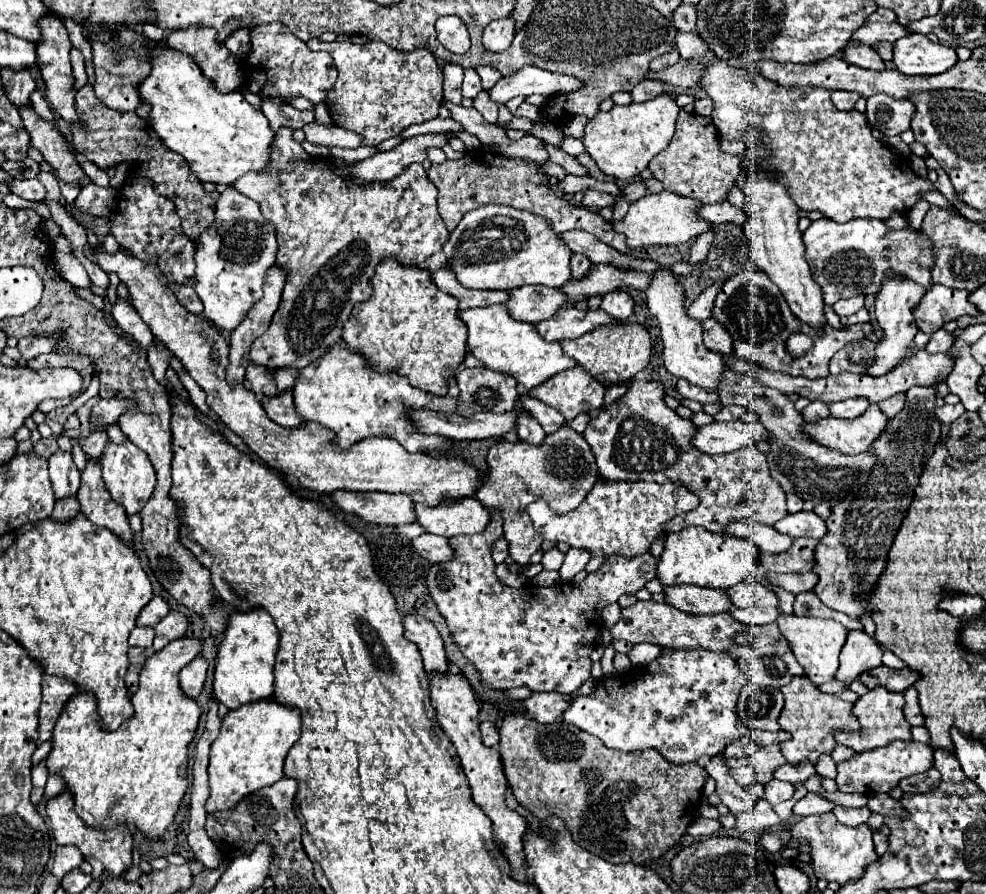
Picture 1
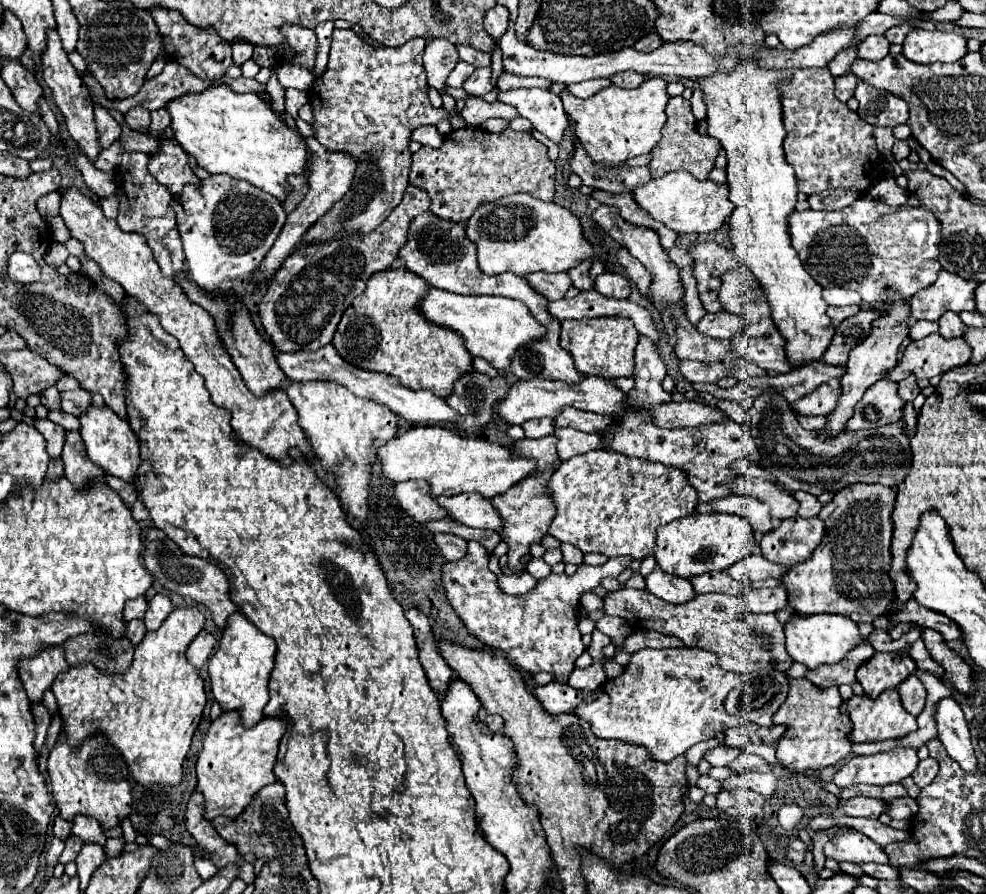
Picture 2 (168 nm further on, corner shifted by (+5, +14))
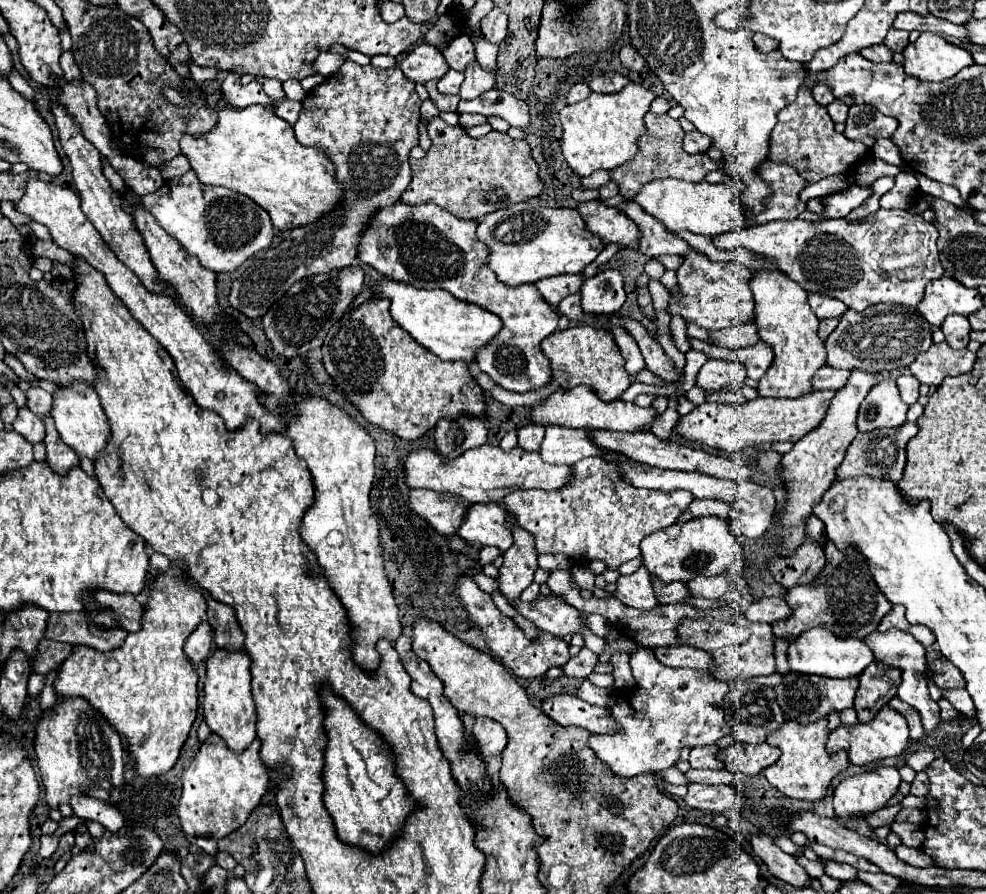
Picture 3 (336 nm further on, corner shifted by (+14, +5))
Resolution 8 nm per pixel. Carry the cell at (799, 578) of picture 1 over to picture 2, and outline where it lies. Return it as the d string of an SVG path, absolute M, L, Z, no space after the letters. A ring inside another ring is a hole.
M753 552L751 556L745 556L743 560L739 560L739 564L733 564L731 568L727 568L729 576L741 582L753 582L753 580L767 580L767 578L783 578L783 574L787 572L787 566L781 564L773 564L767 558L763 558L759 552Z

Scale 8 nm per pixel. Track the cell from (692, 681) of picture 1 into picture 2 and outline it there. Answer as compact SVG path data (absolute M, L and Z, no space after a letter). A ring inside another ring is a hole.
M665 648L665 650L639 650L631 656L631 662L625 666L623 674L601 684L591 702L579 704L573 714L587 720L597 738L617 738L631 744L645 746L653 760L669 762L679 754L685 754L693 744L709 740L723 732L725 728L739 726L743 720L725 712L723 700L727 692L741 684L741 674L727 672L719 666L717 654L703 648Z

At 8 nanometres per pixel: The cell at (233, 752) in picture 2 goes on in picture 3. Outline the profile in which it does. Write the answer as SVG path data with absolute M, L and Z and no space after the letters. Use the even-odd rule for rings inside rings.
M212 733L184 771L178 819L188 841L208 855L218 853L218 841L236 831L238 825L244 825L250 813L258 807L262 793L266 793L266 777L270 777L270 773L260 759L260 745L262 743L254 739L246 751L232 753L228 745Z

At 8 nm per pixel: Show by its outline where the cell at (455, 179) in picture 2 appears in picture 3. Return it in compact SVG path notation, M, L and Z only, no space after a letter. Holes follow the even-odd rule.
M440 117L428 125L432 147L424 159L410 159L412 183L402 193L402 201L432 201L460 219L482 219L488 213L522 203L542 193L544 185L538 177L538 165L530 155L526 141L510 139L506 133L490 131L480 139L472 139L460 125L452 127Z

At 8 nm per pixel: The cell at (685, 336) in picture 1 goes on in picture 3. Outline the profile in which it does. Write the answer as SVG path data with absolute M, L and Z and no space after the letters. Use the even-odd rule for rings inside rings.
M592 199L586 203L578 203L576 209L582 213L586 227L596 233L604 243L636 247L640 231L636 223L618 207L608 207L600 199Z

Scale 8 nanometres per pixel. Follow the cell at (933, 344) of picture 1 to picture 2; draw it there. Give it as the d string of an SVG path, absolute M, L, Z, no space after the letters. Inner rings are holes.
M945 312L941 318L939 318L939 334L943 338L953 338L953 336L961 336L963 334L963 328L965 324L961 322L959 314L957 312Z

